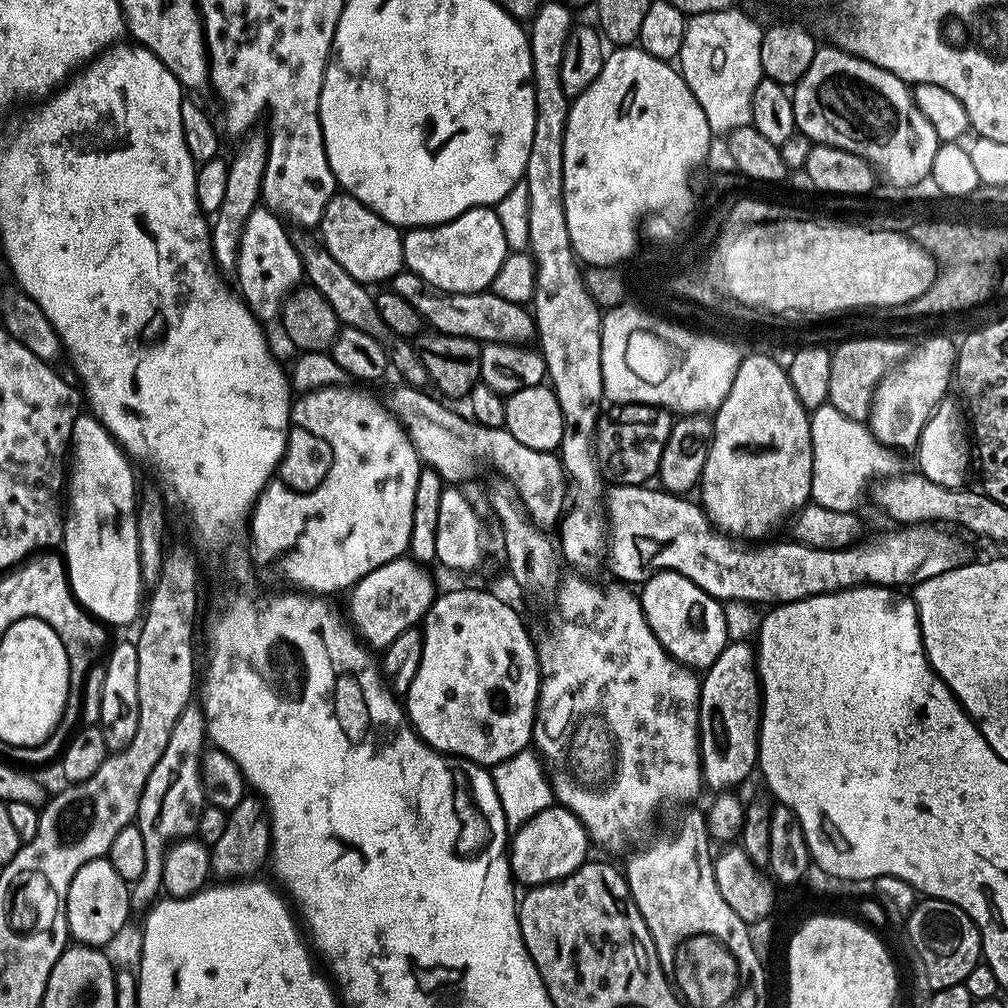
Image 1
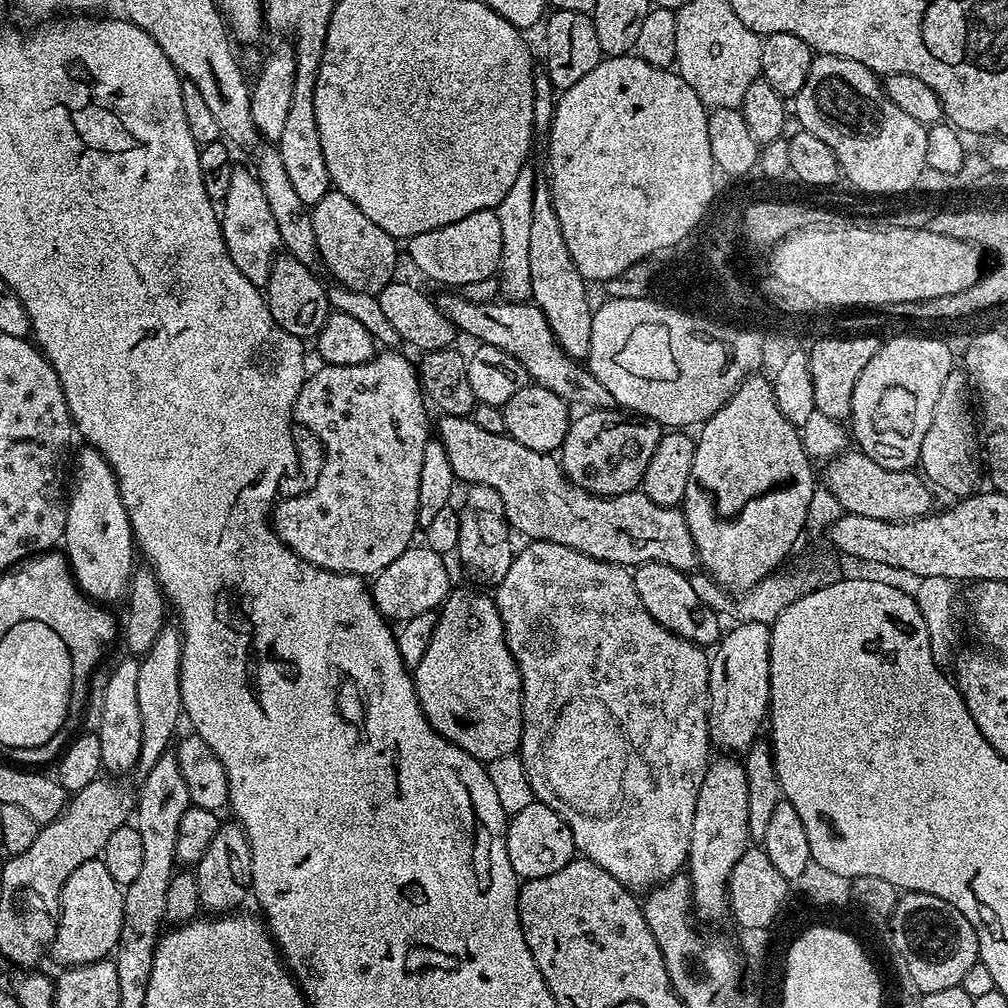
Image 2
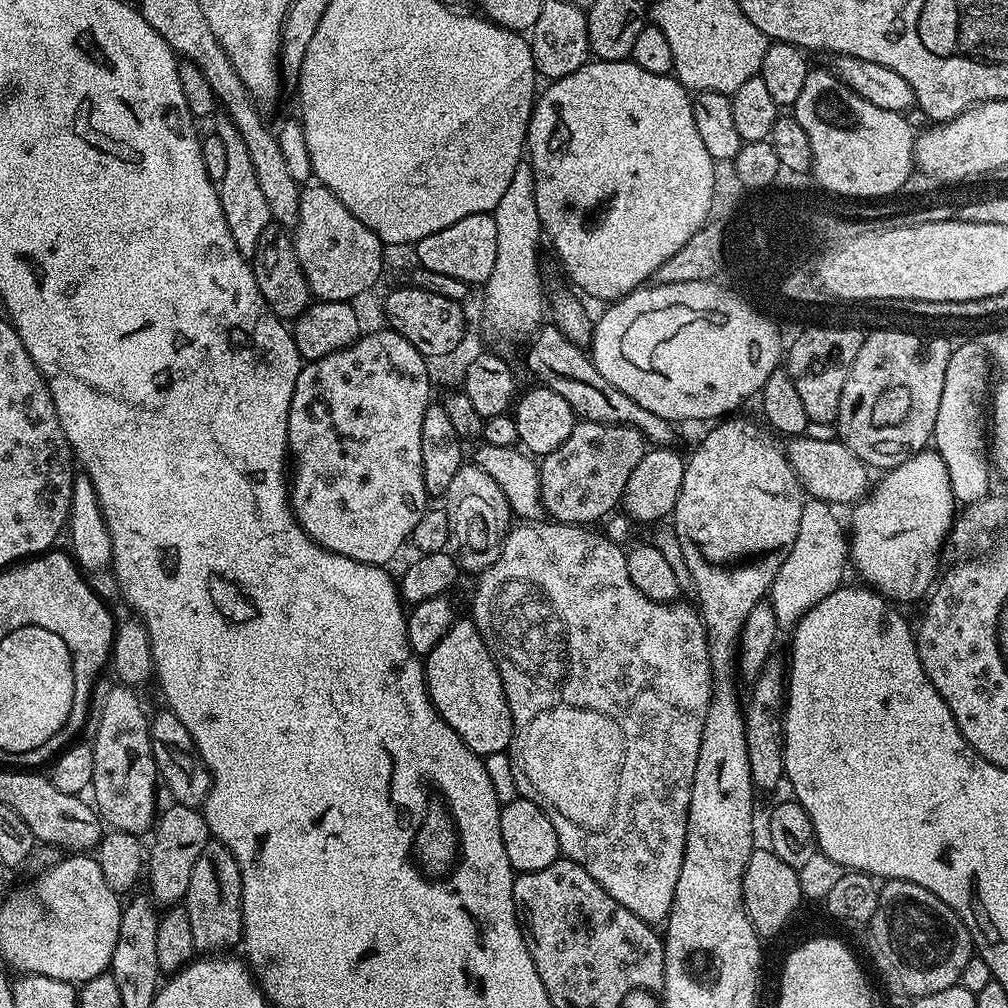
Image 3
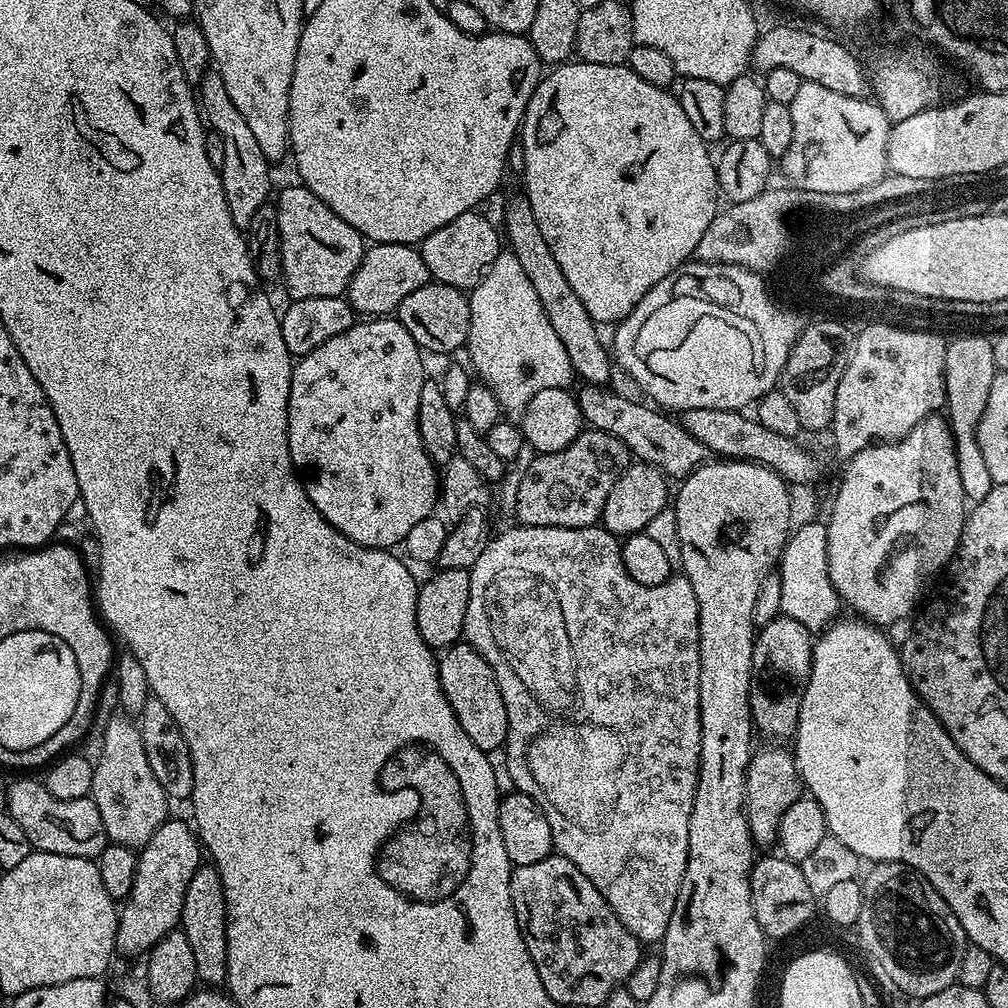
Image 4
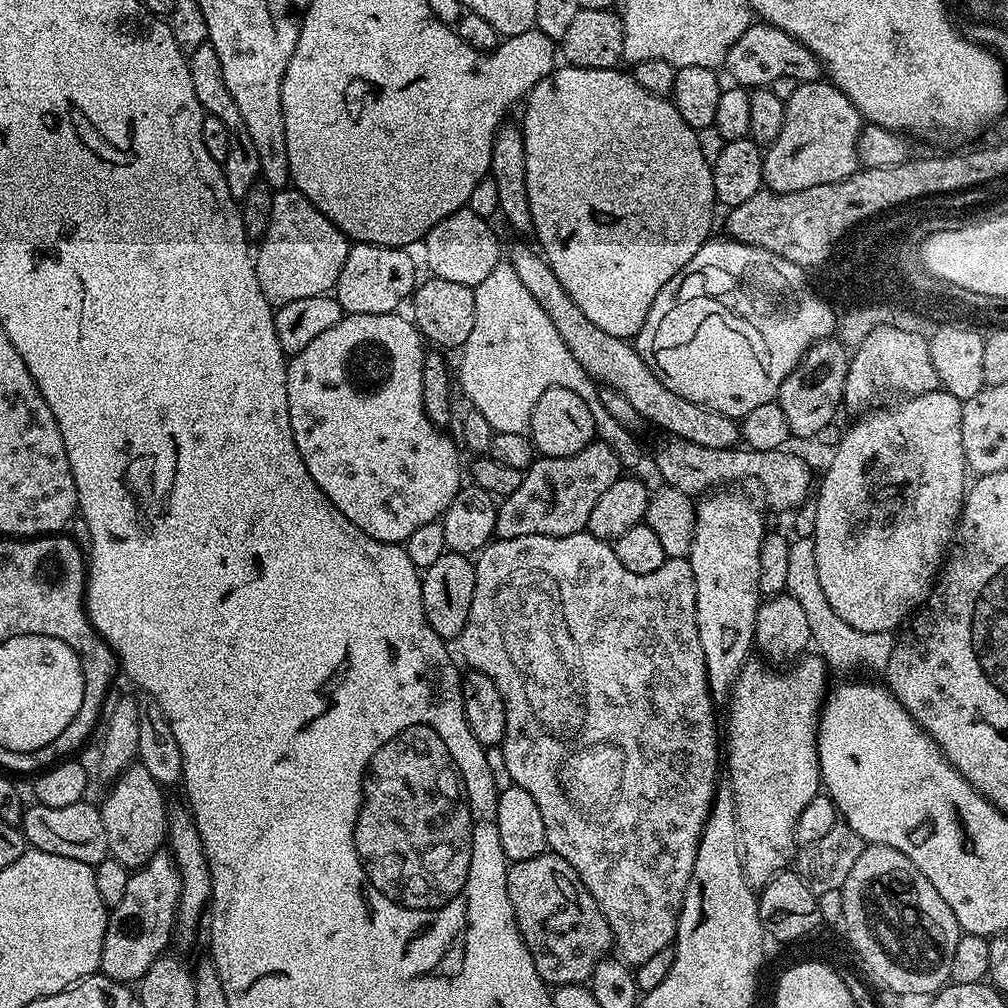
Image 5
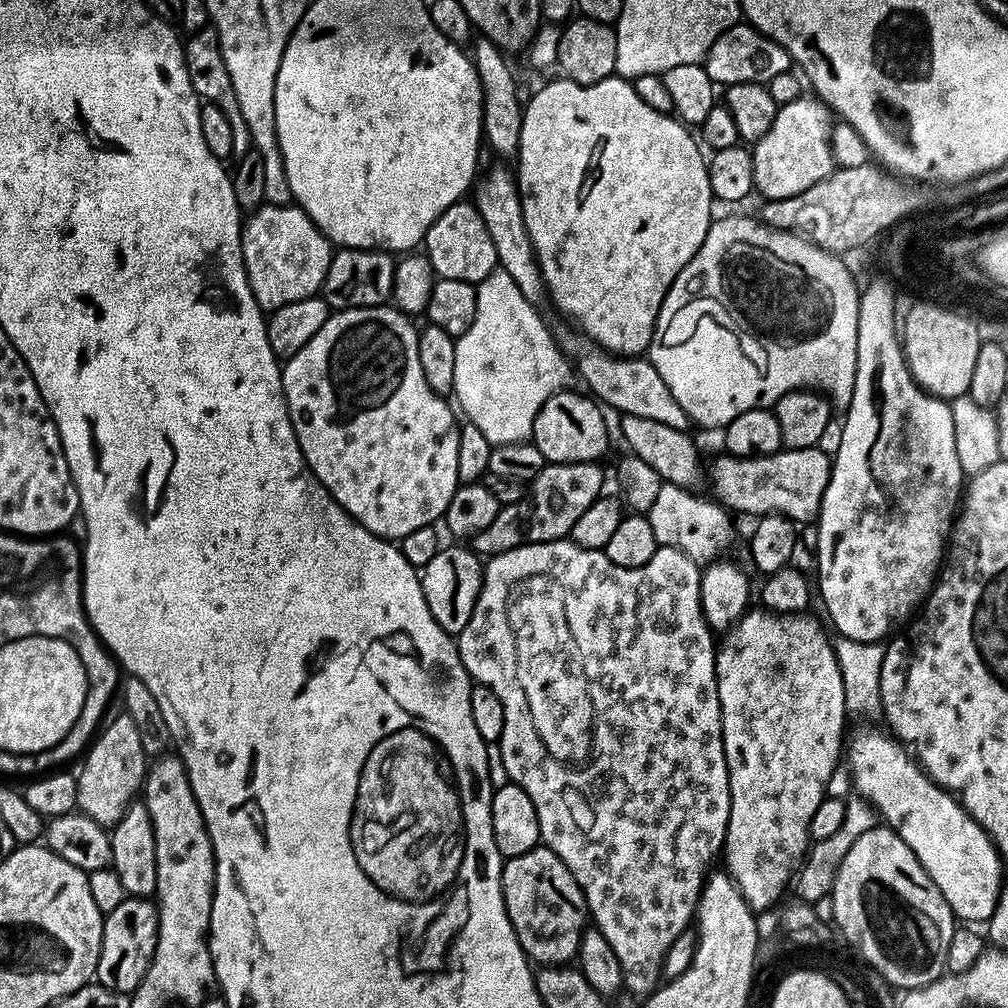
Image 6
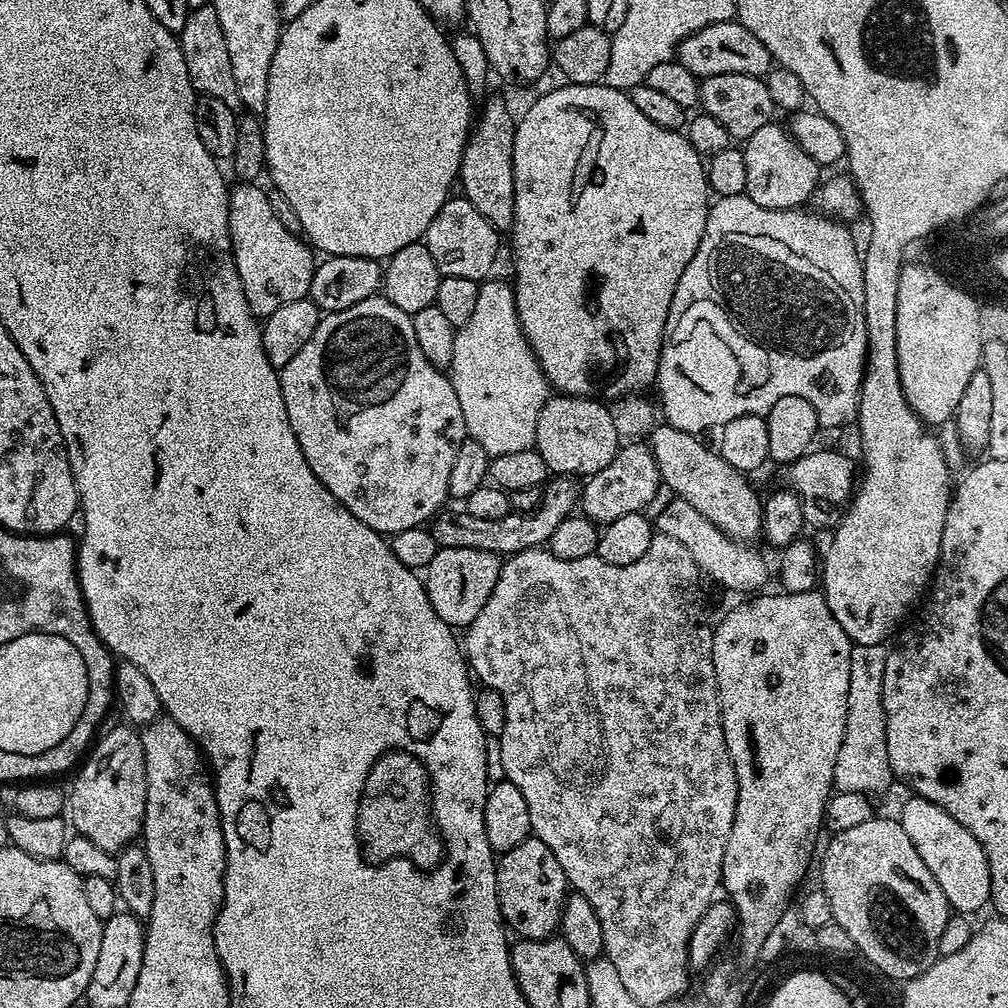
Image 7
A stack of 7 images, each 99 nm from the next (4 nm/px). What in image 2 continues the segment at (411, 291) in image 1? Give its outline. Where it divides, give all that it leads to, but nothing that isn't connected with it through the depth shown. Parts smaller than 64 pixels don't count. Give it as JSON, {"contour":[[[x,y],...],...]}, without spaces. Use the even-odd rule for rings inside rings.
{"contour":[[[453,294],[453,296],[437,295],[435,301],[442,310],[442,314],[446,314],[446,318],[450,318],[450,322],[456,328],[457,333],[464,335],[465,332],[466,335],[473,336],[473,341],[498,346],[498,350],[506,350],[506,354],[518,358],[518,362],[522,362],[522,366],[528,371],[528,378],[531,383],[541,384],[546,390],[554,390],[554,394],[558,394],[558,398],[568,401],[569,405],[572,406],[581,404],[579,407],[584,410],[613,407],[614,401],[610,390],[606,390],[606,386],[602,386],[602,382],[598,382],[598,378],[594,378],[594,374],[589,372],[581,361],[575,360],[573,356],[568,356],[566,350],[562,350],[562,346],[556,341],[550,330],[550,322],[546,322],[546,314],[542,314],[538,305],[531,302],[479,304],[478,302],[470,302],[459,294]]]}

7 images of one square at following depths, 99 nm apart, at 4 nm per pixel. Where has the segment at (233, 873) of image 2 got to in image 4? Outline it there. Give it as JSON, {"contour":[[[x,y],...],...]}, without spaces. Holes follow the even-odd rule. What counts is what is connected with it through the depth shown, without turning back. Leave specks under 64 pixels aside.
{"contour":[[[201,863],[200,868],[190,878],[190,886],[186,886],[186,898],[182,902],[182,914],[179,927],[186,934],[186,942],[190,942],[190,951],[194,953],[196,979],[204,986],[220,986],[227,981],[226,974],[226,898],[222,878],[211,863]]]}

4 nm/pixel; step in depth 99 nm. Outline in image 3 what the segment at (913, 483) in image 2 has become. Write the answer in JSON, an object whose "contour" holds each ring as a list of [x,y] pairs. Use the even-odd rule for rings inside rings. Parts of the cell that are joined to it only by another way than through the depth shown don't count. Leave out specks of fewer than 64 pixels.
{"contour":[[[807,434],[793,436],[783,445],[783,450],[794,474],[798,474],[805,493],[813,500],[825,500],[833,506],[839,506],[839,504],[852,506],[869,491],[869,466],[858,459],[837,438],[823,440],[822,438],[810,438]]]}

